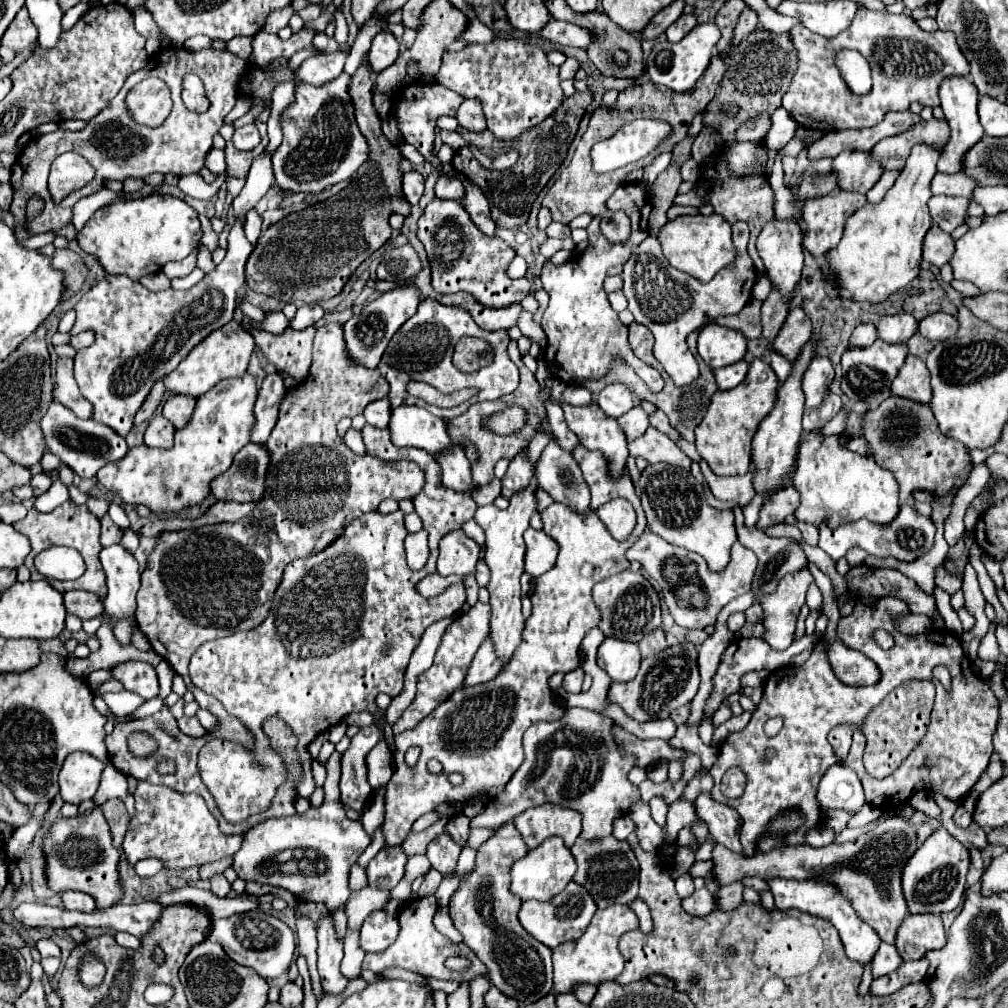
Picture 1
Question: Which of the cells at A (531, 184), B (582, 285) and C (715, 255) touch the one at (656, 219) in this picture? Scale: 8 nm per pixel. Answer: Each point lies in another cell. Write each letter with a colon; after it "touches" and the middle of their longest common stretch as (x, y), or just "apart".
A: apart
B: touches (650, 211)
C: touches (661, 228)

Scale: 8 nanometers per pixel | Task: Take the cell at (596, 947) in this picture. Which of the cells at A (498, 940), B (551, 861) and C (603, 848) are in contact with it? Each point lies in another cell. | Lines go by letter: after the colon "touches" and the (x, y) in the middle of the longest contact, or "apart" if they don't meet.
A: touches (553, 970)
B: apart
C: touches (613, 904)

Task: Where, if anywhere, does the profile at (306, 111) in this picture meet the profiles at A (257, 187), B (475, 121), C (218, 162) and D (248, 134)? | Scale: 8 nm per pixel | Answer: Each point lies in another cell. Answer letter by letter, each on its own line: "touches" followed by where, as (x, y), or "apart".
A: touches (272, 168)
B: apart
C: apart
D: apart

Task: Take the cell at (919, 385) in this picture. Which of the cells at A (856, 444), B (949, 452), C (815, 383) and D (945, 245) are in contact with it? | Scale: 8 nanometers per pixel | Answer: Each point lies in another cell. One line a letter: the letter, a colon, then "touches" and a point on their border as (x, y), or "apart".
A: apart
B: touches (910, 398)
C: apart
D: apart

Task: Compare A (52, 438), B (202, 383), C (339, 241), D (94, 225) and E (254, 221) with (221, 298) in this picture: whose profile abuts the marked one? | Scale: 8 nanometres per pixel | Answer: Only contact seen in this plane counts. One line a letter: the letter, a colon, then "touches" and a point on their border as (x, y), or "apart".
A: touches (108, 426)
B: touches (194, 347)
C: touches (246, 265)
D: touches (124, 275)
E: touches (245, 234)

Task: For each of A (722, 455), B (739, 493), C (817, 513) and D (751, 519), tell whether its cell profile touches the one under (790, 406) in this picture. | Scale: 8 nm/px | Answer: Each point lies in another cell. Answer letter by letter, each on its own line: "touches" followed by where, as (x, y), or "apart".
A: touches (758, 425)
B: touches (754, 479)
C: touches (797, 449)
D: touches (765, 491)

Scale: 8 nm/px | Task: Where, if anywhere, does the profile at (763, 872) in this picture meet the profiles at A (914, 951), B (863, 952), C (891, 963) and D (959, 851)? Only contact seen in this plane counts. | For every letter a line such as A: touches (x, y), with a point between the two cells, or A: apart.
A: touches (898, 929)
B: touches (839, 895)
C: touches (888, 943)
D: touches (901, 880)

